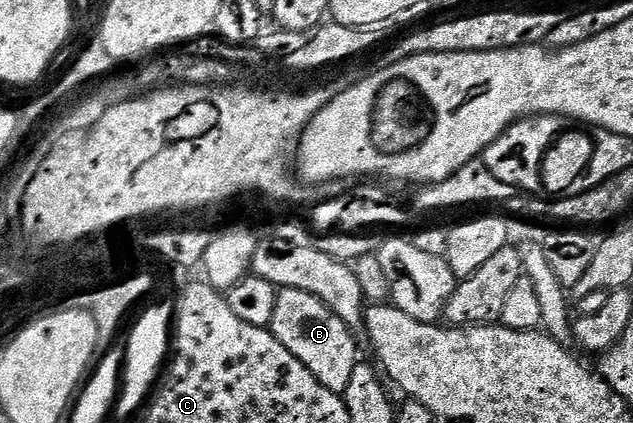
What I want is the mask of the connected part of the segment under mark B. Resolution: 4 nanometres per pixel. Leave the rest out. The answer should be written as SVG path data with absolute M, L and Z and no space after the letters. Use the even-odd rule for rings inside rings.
M279 289L270 331L278 342L282 342L282 346L286 346L286 350L290 350L290 354L294 354L294 358L298 358L298 362L302 362L302 366L306 366L306 370L310 370L310 374L314 374L314 378L318 378L318 382L322 382L322 386L326 386L326 390L343 394L346 386L350 386L350 374L354 374L354 366L358 362L356 340L352 337L355 335L353 329L348 328L346 322L342 322L342 318L330 310L330 306L326 306L326 302L306 290Z

